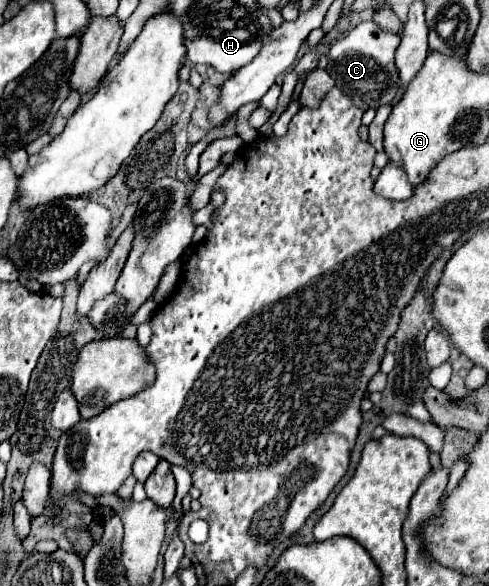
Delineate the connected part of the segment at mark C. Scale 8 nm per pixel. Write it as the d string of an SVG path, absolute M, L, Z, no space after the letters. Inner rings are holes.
M366 21L356 25L348 31L346 37L340 37L328 53L328 67L326 71L332 75L336 87L344 91L358 107L362 109L378 109L380 105L392 105L396 101L398 79L396 79L396 65L394 53L400 43L400 35L388 33L378 29L376 23Z

